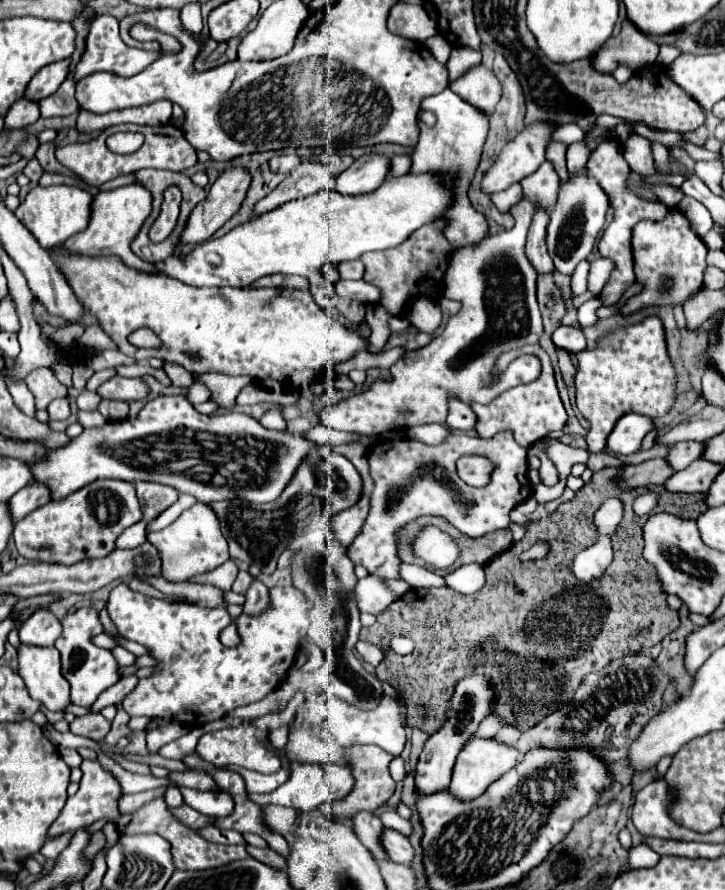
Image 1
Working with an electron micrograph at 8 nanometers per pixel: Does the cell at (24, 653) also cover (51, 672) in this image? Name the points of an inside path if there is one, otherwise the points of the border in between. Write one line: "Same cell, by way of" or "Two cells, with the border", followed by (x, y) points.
Same cell, by way of (50, 673)

